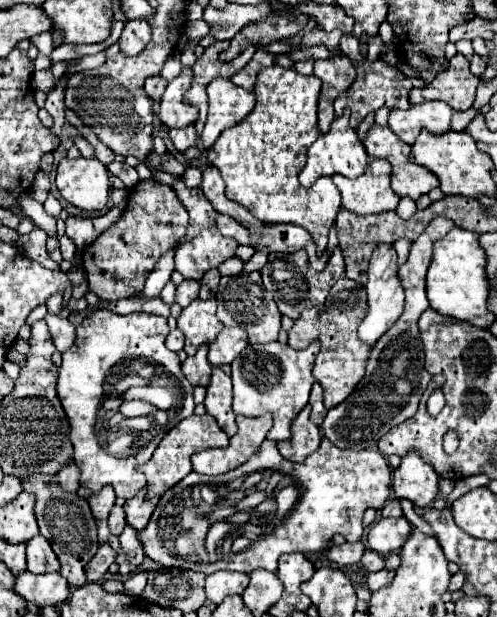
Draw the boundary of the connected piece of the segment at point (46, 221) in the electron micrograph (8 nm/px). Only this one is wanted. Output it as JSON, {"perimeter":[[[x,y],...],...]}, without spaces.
{"perimeter":[[[27,192],[19,198],[19,208],[21,208],[39,228],[43,228],[47,234],[55,234],[55,222],[57,222],[57,218],[47,216],[45,210],[43,210],[43,204],[39,204],[37,200],[33,200]]]}

